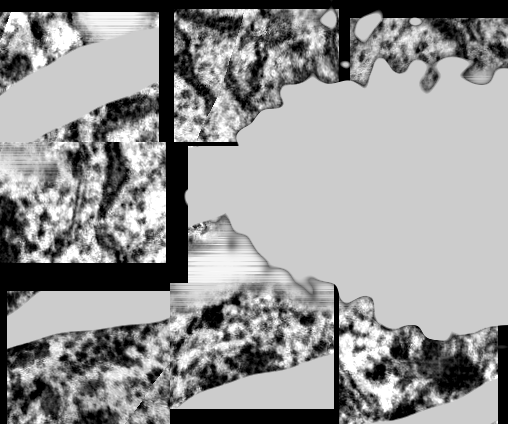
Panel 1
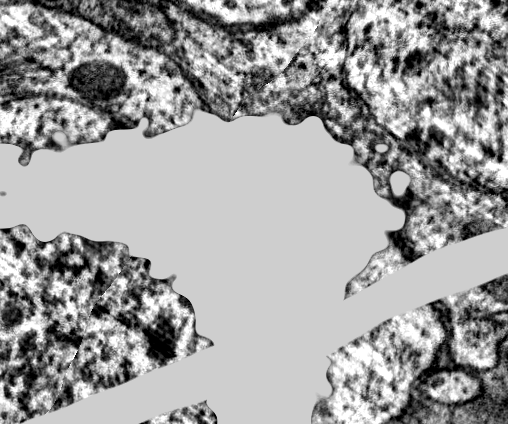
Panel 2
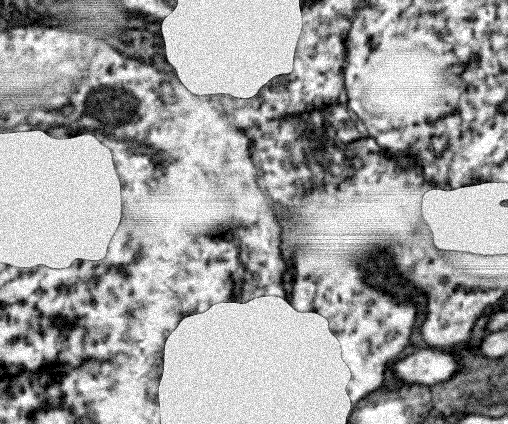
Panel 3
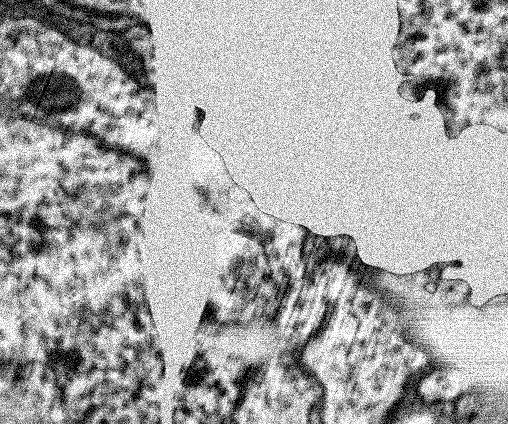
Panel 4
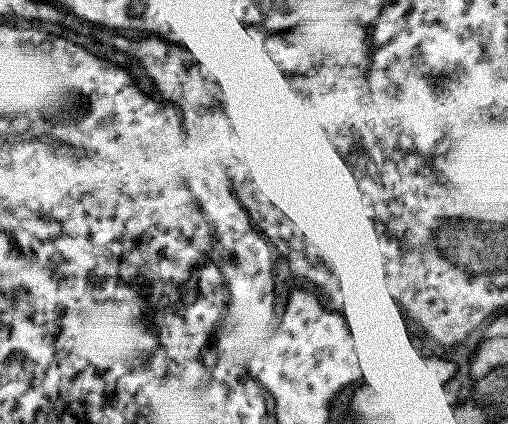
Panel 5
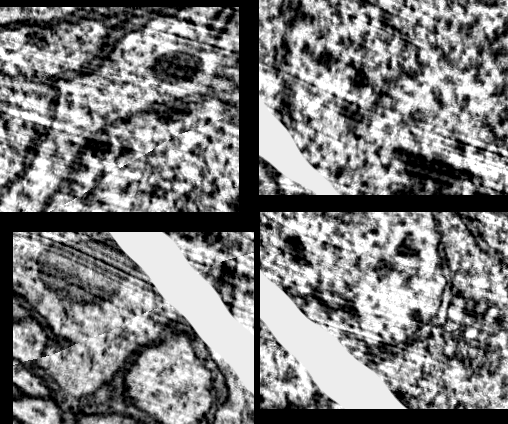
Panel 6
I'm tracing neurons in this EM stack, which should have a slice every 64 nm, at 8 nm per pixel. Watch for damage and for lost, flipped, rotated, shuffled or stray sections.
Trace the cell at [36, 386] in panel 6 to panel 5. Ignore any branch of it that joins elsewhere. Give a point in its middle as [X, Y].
[501, 328]

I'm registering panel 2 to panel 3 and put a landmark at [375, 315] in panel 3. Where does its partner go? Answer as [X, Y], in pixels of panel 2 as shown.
[390, 336]

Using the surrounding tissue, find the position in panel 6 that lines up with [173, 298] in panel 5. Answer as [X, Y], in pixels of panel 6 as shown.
[329, 52]

